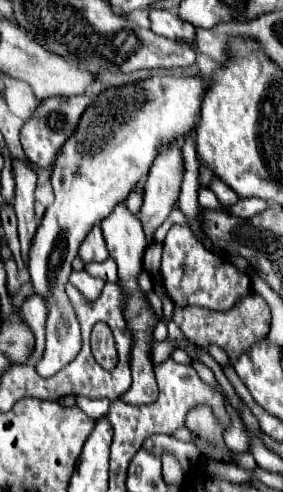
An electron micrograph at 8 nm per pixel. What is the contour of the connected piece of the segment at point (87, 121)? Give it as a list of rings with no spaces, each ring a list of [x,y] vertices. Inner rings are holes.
[[[151,76],[117,88],[105,88],[91,100],[73,136],[61,146],[51,184],[55,202],[47,208],[29,256],[29,274],[35,294],[49,302],[47,348],[37,364],[37,372],[48,378],[65,368],[81,350],[81,330],[75,312],[67,300],[65,284],[71,274],[71,262],[87,232],[107,218],[113,208],[127,200],[129,192],[147,178],[153,160],[161,148],[185,138],[195,130],[203,94],[211,80],[193,76]]]

